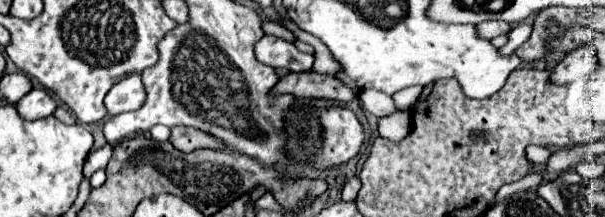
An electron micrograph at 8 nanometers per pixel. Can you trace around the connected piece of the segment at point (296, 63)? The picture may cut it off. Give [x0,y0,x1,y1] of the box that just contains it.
[254,34,314,72]

